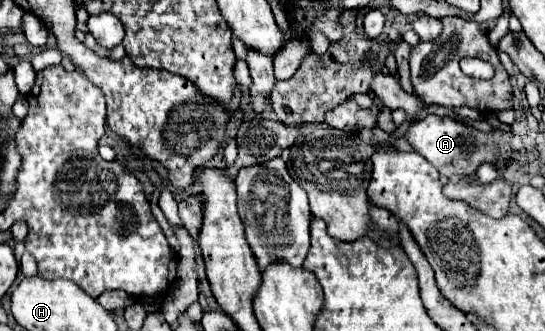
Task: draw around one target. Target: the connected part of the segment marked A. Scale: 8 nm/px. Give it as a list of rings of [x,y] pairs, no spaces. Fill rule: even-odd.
[[[428,114],[426,118],[412,120],[408,124],[408,130],[406,130],[404,138],[412,144],[414,150],[418,150],[418,154],[422,154],[444,176],[474,174],[478,164],[492,162],[496,158],[498,148],[502,152],[506,152],[506,156],[510,156],[508,150],[512,148],[510,142],[508,142],[508,132],[498,130],[496,134],[484,134],[476,128],[470,130],[470,128],[458,124],[450,116],[434,116],[434,114]],[[492,150],[494,150],[494,154],[492,154]]]

